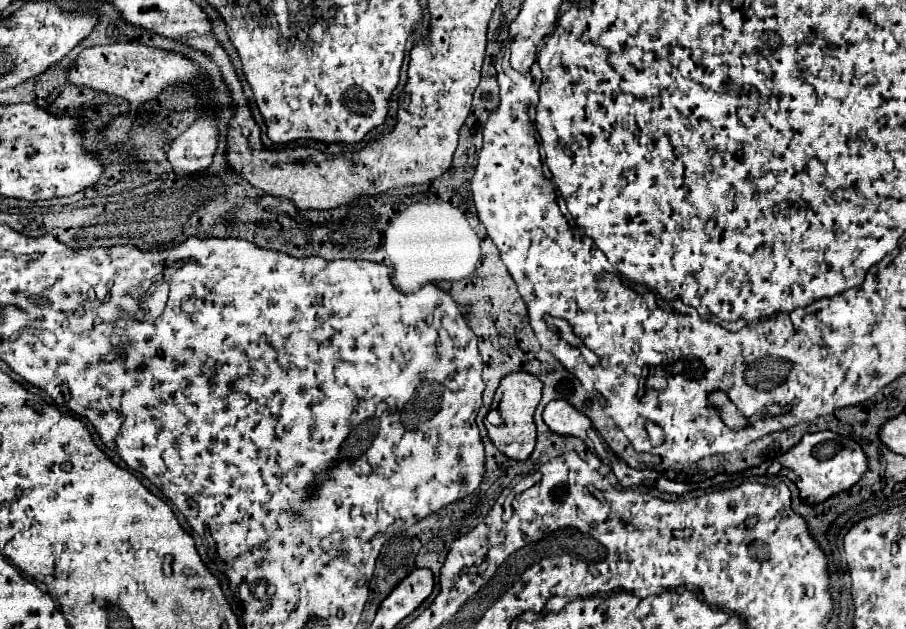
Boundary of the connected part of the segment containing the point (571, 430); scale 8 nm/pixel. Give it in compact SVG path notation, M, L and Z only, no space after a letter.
M552 400L544 408L544 422L548 428L556 434L568 434L578 436L584 442L588 442L588 430L592 430L592 424L586 416L582 416L572 404L564 400Z

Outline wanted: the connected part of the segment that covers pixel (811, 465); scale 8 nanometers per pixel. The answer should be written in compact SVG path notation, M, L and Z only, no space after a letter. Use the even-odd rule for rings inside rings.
M836 432L804 434L798 446L790 448L778 458L782 462L782 474L788 476L800 490L800 498L806 504L818 504L826 498L852 488L868 470L868 458L858 442L840 436Z

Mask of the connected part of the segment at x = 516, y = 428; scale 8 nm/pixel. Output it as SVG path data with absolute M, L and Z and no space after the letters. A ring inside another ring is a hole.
M512 372L512 376L504 376L496 394L504 394L498 402L498 412L502 416L500 426L486 424L490 440L496 444L500 452L504 452L512 460L526 460L536 444L536 424L534 424L534 410L542 398L542 384L536 376L528 372Z

